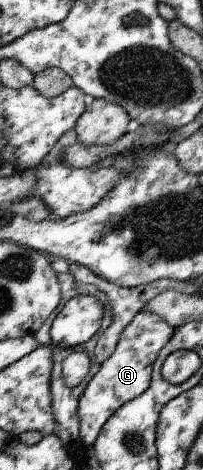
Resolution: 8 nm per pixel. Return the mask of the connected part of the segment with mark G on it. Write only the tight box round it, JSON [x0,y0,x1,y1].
[77,311,175,447]

